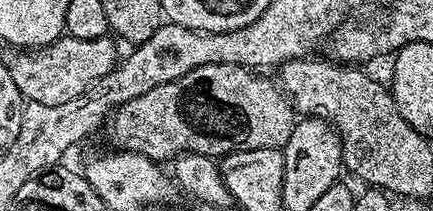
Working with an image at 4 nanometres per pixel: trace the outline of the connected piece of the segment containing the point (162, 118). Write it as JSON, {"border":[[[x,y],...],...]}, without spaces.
{"border":[[[208,63],[204,67],[188,71],[188,75],[180,75],[180,79],[172,79],[172,83],[152,87],[152,91],[144,91],[144,95],[114,110],[105,126],[106,133],[114,144],[111,146],[118,151],[142,153],[148,159],[159,163],[169,162],[173,158],[181,157],[183,153],[221,159],[229,153],[240,151],[282,149],[294,130],[296,110],[281,88],[274,81],[272,83],[262,76],[266,75],[245,69],[242,65]]]}

